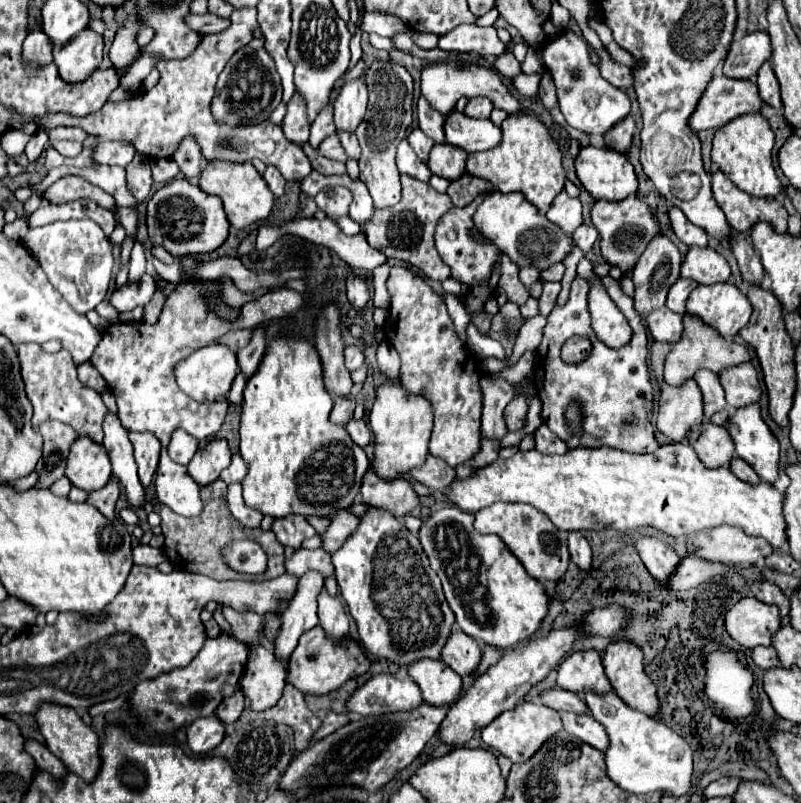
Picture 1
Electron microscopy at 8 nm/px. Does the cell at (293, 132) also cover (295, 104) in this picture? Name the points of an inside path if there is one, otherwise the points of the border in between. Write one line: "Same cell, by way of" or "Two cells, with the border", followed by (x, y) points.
Same cell, by way of (300, 118)

